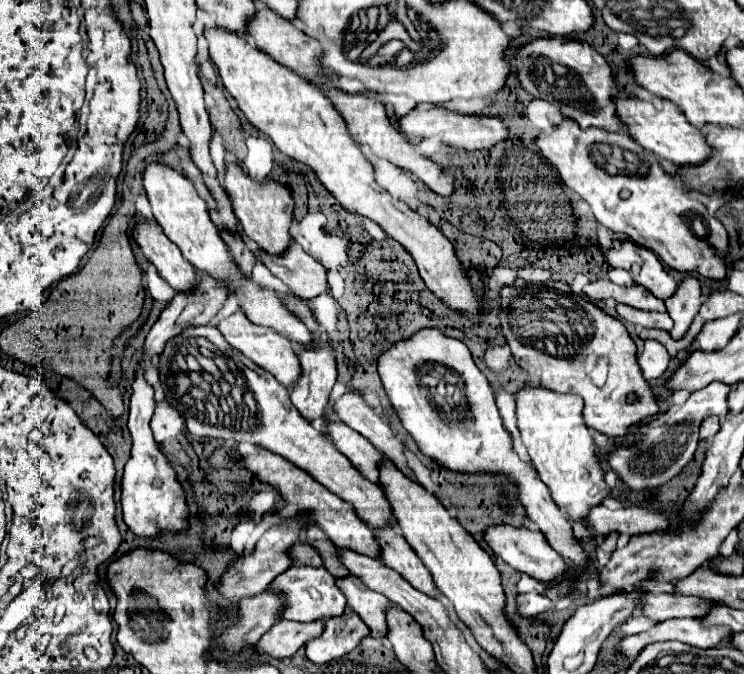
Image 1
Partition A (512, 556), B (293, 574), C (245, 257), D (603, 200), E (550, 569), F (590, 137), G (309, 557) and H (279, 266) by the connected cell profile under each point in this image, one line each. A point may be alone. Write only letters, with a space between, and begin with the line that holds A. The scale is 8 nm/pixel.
A E
B
C
D F
G
H

